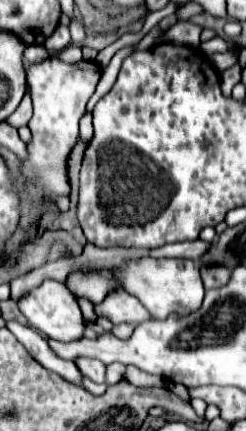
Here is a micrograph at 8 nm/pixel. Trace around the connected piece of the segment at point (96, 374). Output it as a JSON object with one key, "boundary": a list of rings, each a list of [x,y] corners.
{"boundary":[[[77,358],[77,366],[81,370],[83,376],[87,376],[89,380],[97,382],[97,384],[105,384],[105,370],[107,366],[99,360],[91,360],[91,358]]]}

